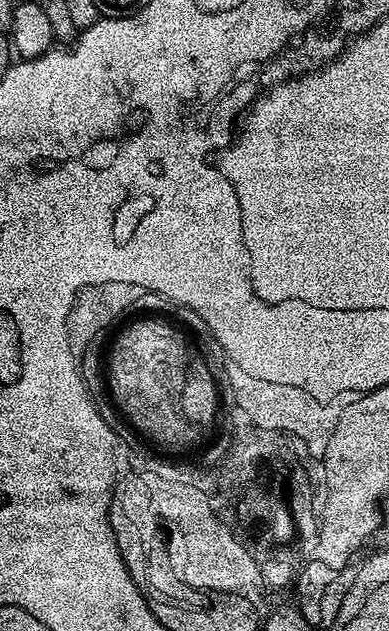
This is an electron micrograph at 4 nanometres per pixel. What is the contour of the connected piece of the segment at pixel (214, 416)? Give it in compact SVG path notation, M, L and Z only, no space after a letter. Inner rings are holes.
M142 317L139 321L134 321L131 325L126 325L114 337L114 342L110 345L110 354L106 357L106 377L110 380L110 393L114 396L114 401L118 404L118 409L151 441L154 445L159 445L162 449L171 449L171 454L182 455L185 449L190 449L193 445L201 446L207 440L206 436L215 428L220 417L220 405L218 409L218 385L214 382L214 373L206 366L206 361L190 346L190 341L174 325L169 325L166 321L161 321L158 317Z

